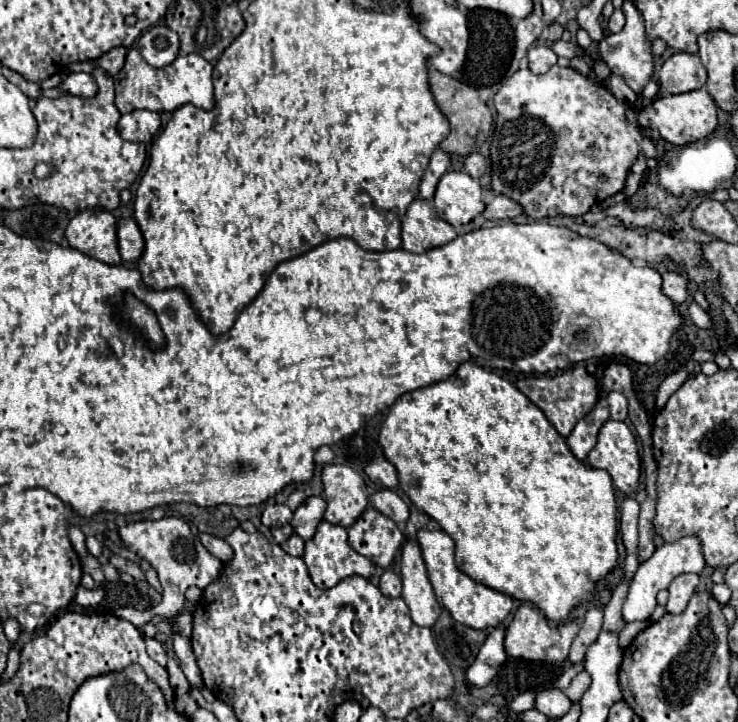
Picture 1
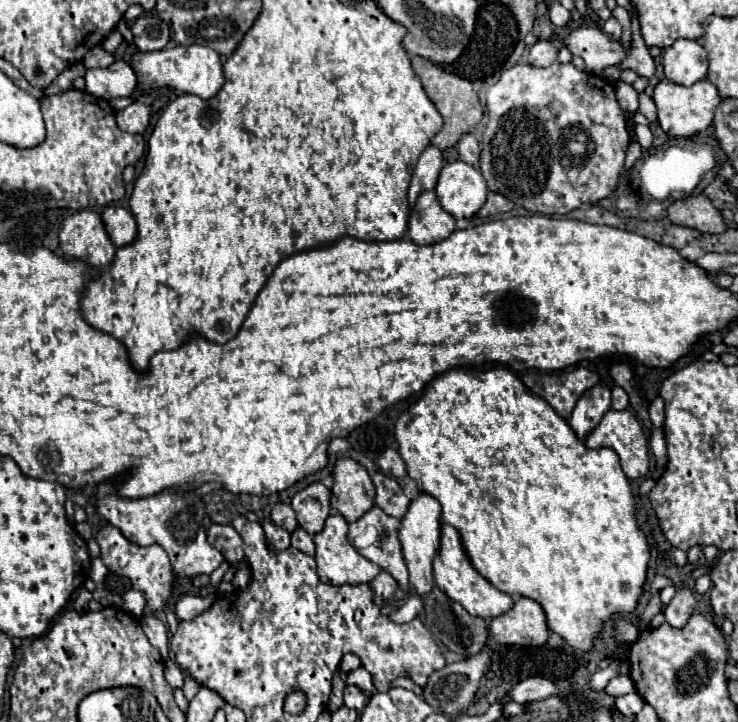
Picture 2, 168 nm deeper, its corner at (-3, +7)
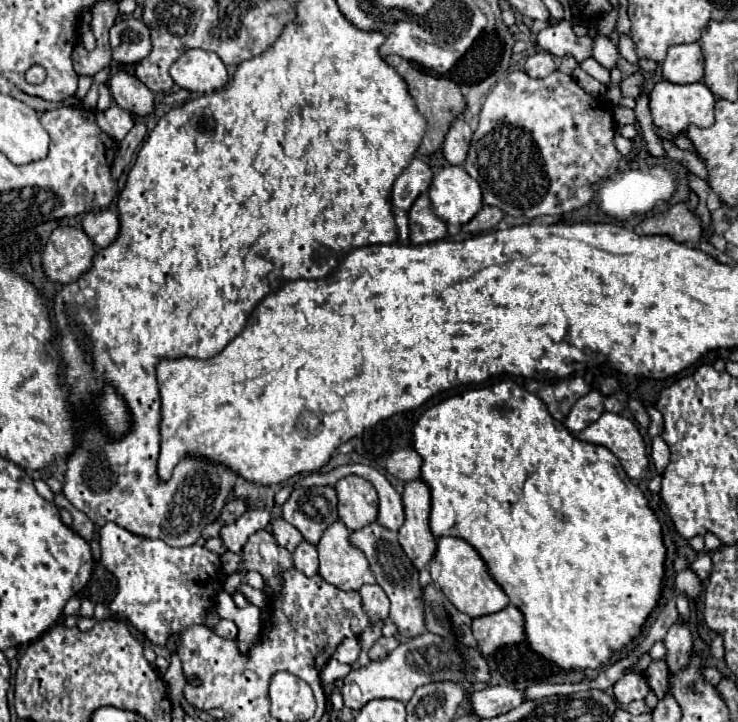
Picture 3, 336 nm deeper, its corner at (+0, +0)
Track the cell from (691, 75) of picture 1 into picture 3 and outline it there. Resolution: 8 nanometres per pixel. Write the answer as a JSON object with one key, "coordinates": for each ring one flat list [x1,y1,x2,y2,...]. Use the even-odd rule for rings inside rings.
{"coordinates":[[699,43,675,45,667,51,667,59,661,65,663,79,675,85,689,85,703,79,703,55]]}

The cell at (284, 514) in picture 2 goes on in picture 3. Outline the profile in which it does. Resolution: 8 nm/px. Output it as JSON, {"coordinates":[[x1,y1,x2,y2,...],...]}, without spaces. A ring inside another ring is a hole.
{"coordinates":[[275,519,273,523,271,523,271,533,273,533,273,537,277,539,277,543,281,545,281,547,285,547,287,551,295,551,295,547,301,543,301,533,291,525,291,523,287,523,285,519]]}

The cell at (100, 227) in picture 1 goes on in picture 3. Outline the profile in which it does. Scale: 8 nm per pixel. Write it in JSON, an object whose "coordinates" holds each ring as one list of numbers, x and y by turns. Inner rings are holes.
{"coordinates":[[57,227,45,247,43,267,51,281,73,283,93,267,95,243,81,227]]}

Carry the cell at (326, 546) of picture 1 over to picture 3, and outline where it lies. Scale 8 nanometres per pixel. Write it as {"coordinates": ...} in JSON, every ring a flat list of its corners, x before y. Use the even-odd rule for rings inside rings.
{"coordinates":[[335,521,323,533,319,545,319,575,343,591,359,591,365,583,375,583,375,575,365,555,349,543,349,529]]}

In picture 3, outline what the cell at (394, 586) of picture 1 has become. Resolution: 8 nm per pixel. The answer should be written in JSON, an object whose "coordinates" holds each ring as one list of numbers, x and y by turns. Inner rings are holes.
{"coordinates":[[377,583,361,587,359,593,363,597,363,609,365,609,367,617,371,619,371,623,385,621,389,617,389,599]]}

